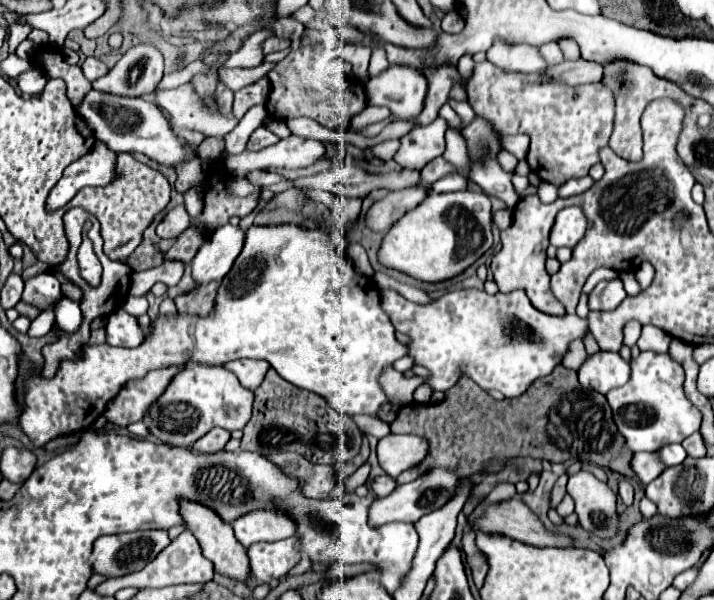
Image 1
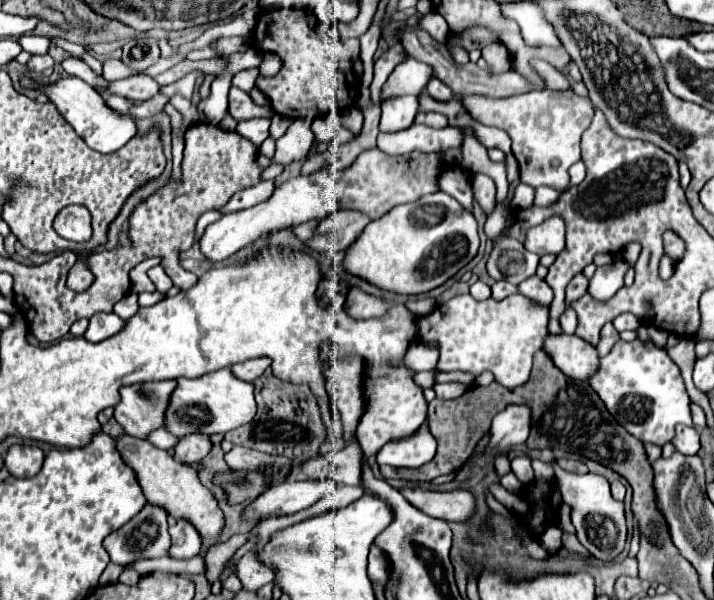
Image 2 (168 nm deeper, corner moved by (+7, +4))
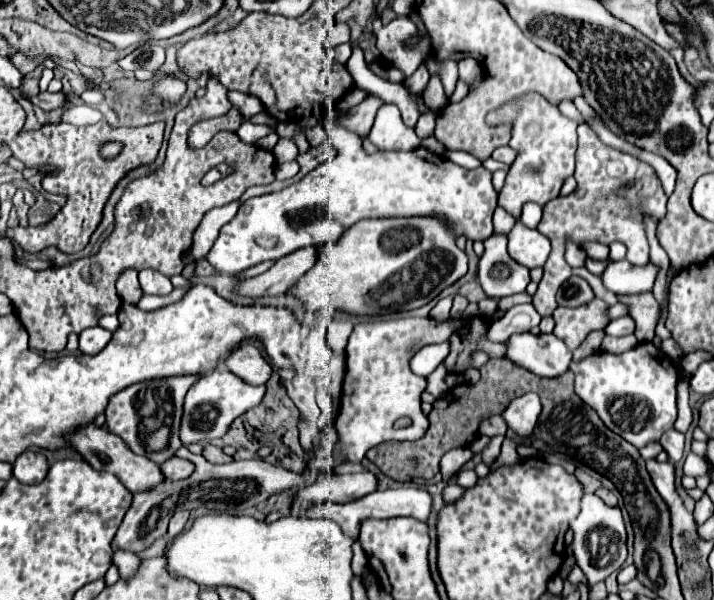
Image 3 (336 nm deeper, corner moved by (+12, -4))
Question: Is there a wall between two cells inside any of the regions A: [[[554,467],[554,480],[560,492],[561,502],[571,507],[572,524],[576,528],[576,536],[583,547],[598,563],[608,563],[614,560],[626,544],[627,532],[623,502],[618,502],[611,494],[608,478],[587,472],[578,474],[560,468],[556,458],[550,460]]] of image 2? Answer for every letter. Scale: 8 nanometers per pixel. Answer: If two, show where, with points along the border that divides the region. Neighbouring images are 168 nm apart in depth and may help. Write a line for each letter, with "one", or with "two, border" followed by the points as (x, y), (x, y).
A: one

